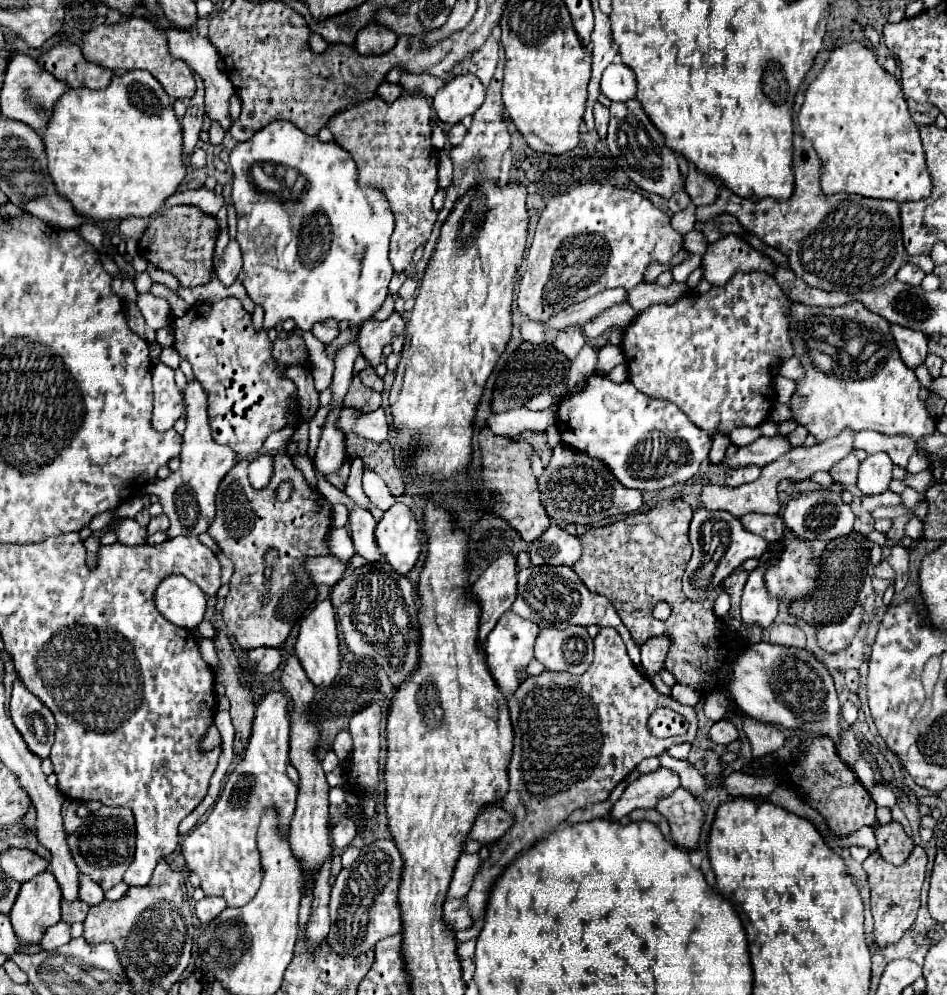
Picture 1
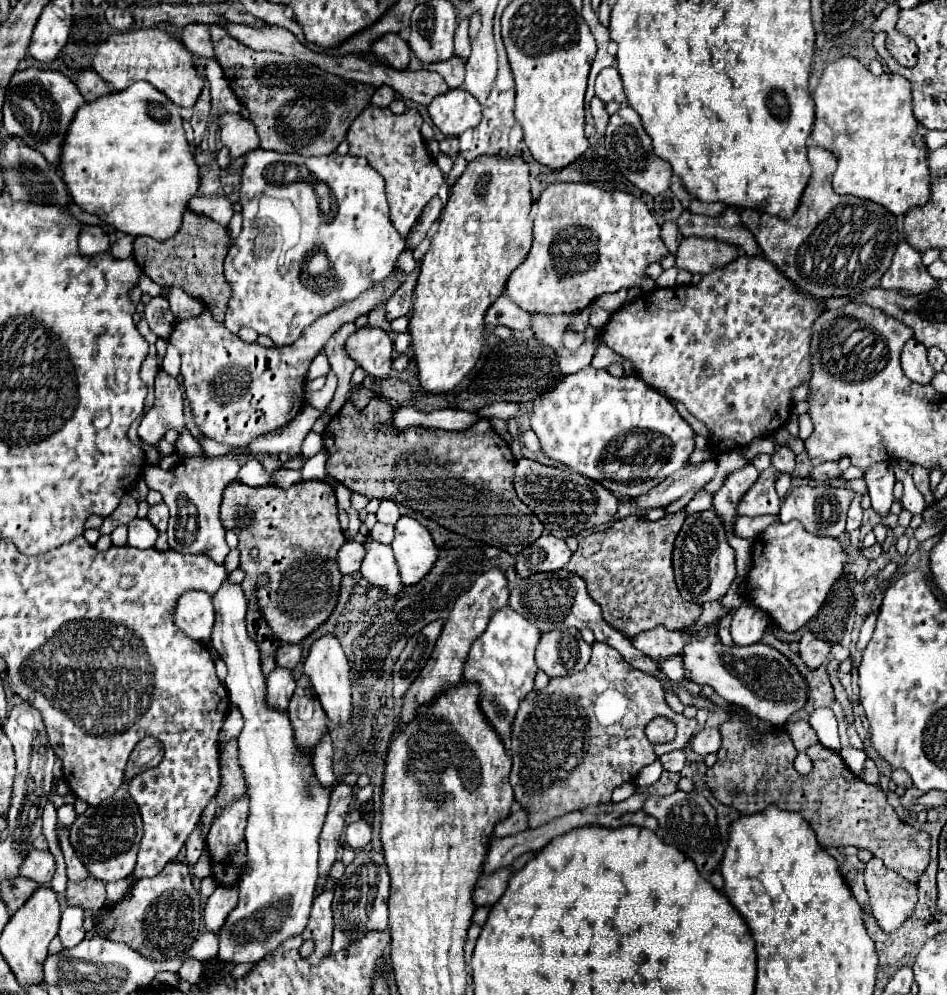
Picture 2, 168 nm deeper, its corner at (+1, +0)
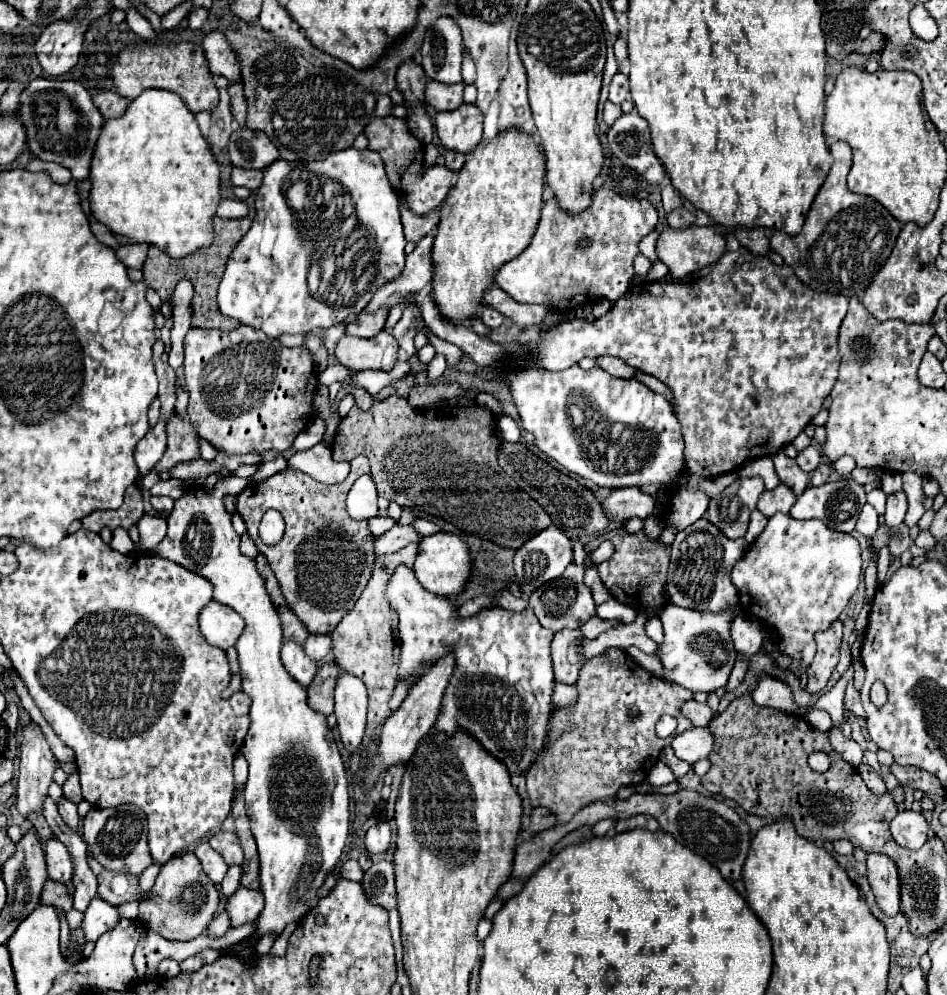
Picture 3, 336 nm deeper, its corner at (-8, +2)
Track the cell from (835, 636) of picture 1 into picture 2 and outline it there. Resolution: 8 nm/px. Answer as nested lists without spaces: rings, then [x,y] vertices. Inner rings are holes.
[[[805,633],[799,641],[799,653],[803,657],[803,661],[809,665],[809,667],[819,667],[829,655],[831,655],[831,643],[827,641],[821,641],[821,639],[815,639],[811,633]]]

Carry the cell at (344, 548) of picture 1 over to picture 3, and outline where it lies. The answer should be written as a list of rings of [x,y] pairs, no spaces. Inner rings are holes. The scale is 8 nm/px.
[[[368,475],[360,477],[352,485],[352,489],[348,493],[348,513],[352,513],[354,519],[370,519],[370,517],[378,515],[378,493],[376,493],[376,487],[374,487],[374,483],[372,483],[372,479]]]

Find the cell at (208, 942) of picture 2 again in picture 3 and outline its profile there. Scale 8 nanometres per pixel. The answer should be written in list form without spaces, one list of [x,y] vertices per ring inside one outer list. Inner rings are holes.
[[[222,911],[220,915],[216,915],[216,917],[210,921],[206,933],[208,933],[210,937],[222,937],[228,929],[230,929],[230,917],[228,917],[226,911]]]

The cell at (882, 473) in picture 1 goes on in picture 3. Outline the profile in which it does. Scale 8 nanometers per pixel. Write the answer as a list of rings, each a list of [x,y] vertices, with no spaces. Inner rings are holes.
[[[904,493],[890,495],[888,497],[888,503],[886,503],[886,513],[884,513],[886,525],[892,527],[892,529],[896,529],[904,521],[906,509],[908,509],[908,501],[906,501],[906,495]]]

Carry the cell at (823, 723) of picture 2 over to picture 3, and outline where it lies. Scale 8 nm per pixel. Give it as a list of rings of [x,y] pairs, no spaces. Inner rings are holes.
[[[812,709],[806,719],[812,723],[812,727],[818,727],[820,731],[830,731],[832,729],[832,719],[830,719],[830,715],[826,711]]]

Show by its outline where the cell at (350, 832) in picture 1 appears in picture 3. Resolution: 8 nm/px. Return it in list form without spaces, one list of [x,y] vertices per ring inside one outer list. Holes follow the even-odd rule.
[[[380,821],[374,827],[370,827],[366,833],[366,841],[364,841],[368,853],[372,853],[372,855],[386,853],[390,847],[390,837],[392,837],[392,829],[386,821]]]

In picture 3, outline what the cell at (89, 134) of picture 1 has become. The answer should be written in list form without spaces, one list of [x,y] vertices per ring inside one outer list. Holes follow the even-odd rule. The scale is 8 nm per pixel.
[[[164,89],[144,91],[136,97],[120,119],[108,119],[90,171],[92,191],[90,205],[100,223],[114,235],[122,235],[134,243],[154,245],[174,259],[192,255],[214,241],[212,219],[220,203],[220,165],[210,151],[210,143],[202,137],[194,113],[188,111],[180,95]]]

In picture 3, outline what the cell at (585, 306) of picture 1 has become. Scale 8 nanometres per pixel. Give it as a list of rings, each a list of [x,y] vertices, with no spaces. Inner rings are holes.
[[[484,307],[480,319],[482,319],[482,323],[484,323],[486,327],[490,327],[490,329],[500,327],[500,325],[504,323],[504,315],[500,315],[498,311],[492,311],[492,307]]]

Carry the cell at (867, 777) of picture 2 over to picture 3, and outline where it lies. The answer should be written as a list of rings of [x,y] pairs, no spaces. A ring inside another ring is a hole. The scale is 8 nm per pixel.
[[[862,763],[862,765],[858,767],[858,773],[860,773],[860,777],[864,779],[866,787],[868,787],[874,795],[884,795],[884,793],[886,793],[886,785],[884,785],[884,781],[880,779],[880,775],[878,775],[870,765]]]

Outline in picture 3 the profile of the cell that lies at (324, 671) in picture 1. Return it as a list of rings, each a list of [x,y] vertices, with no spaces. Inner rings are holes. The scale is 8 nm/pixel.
[[[342,671],[340,679],[336,683],[336,709],[338,717],[338,733],[346,747],[346,751],[352,755],[362,739],[366,729],[366,687],[364,683]]]

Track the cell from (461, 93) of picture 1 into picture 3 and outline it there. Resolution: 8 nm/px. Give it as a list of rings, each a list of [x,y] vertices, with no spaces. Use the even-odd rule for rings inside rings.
[[[462,105],[460,111],[436,115],[440,145],[448,151],[470,153],[482,139],[482,111],[476,105]]]

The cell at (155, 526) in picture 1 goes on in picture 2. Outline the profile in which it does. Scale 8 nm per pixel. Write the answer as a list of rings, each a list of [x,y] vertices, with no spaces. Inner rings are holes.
[[[159,503],[159,505],[151,507],[147,519],[157,527],[159,533],[165,533],[167,531],[167,521],[169,521],[169,509],[167,509],[167,505]]]

